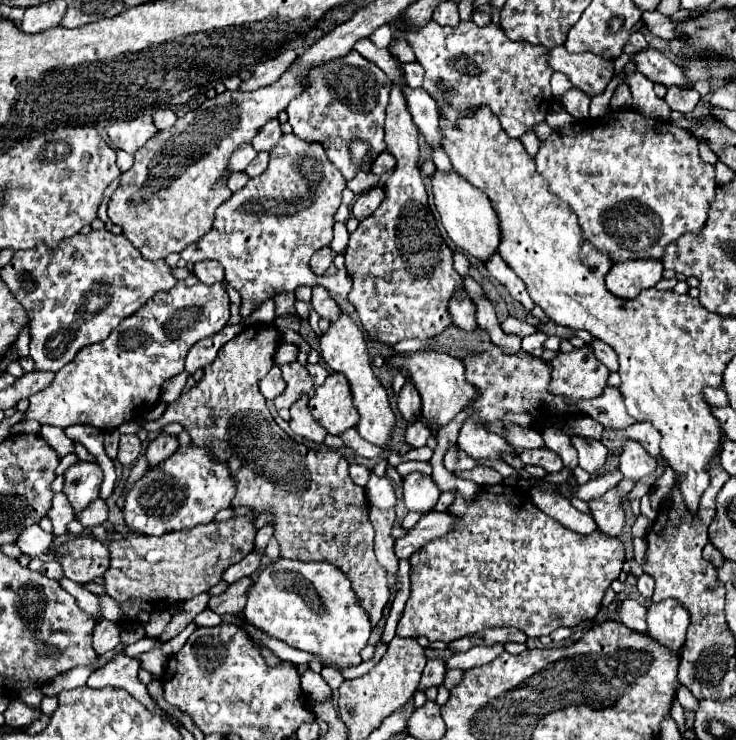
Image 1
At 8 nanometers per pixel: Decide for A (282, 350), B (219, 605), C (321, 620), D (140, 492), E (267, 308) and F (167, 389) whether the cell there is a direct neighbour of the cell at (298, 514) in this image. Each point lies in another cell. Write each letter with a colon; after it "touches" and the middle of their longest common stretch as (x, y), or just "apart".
A: touches (274, 351)
B: apart
C: touches (342, 573)
D: touches (221, 461)
E: touches (258, 323)
F: touches (175, 399)

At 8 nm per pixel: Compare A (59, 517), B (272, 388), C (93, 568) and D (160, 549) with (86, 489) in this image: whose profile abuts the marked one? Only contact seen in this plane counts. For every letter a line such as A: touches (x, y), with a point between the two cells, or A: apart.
A: touches (68, 501)
B: apart
C: apart
D: apart

